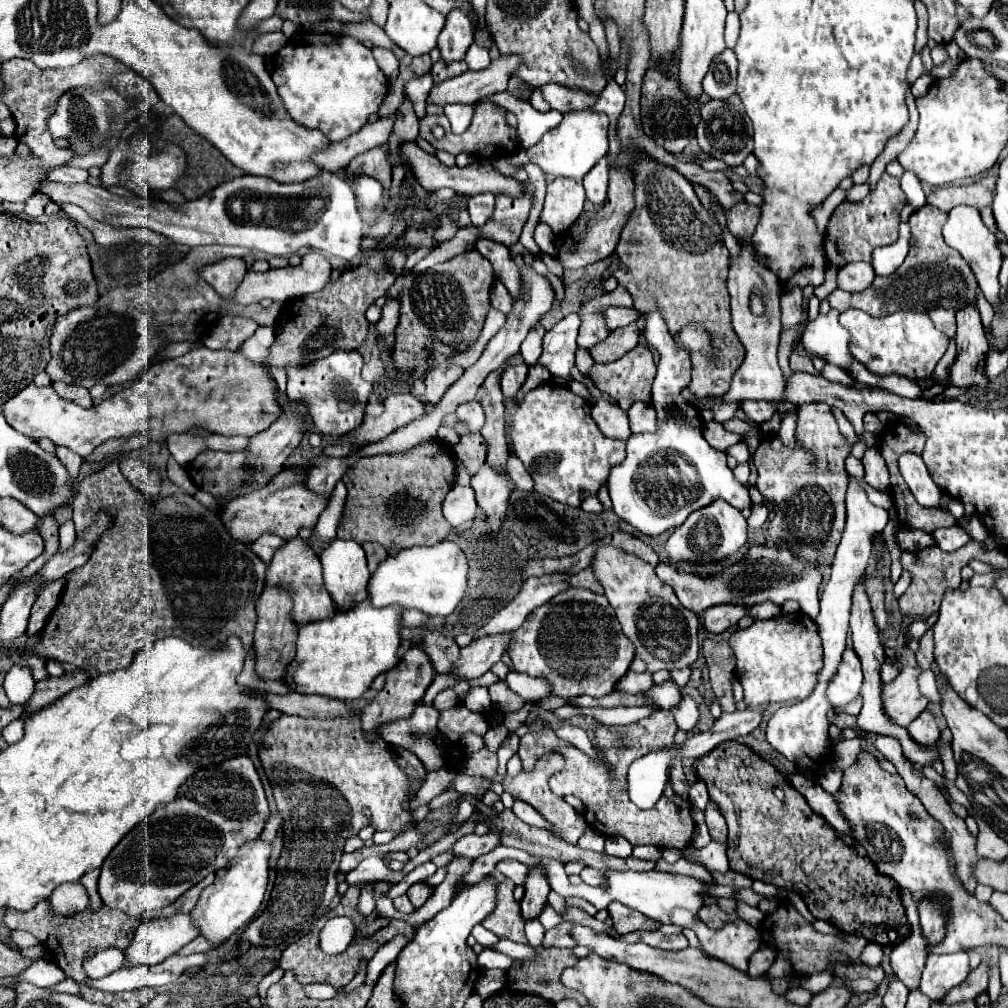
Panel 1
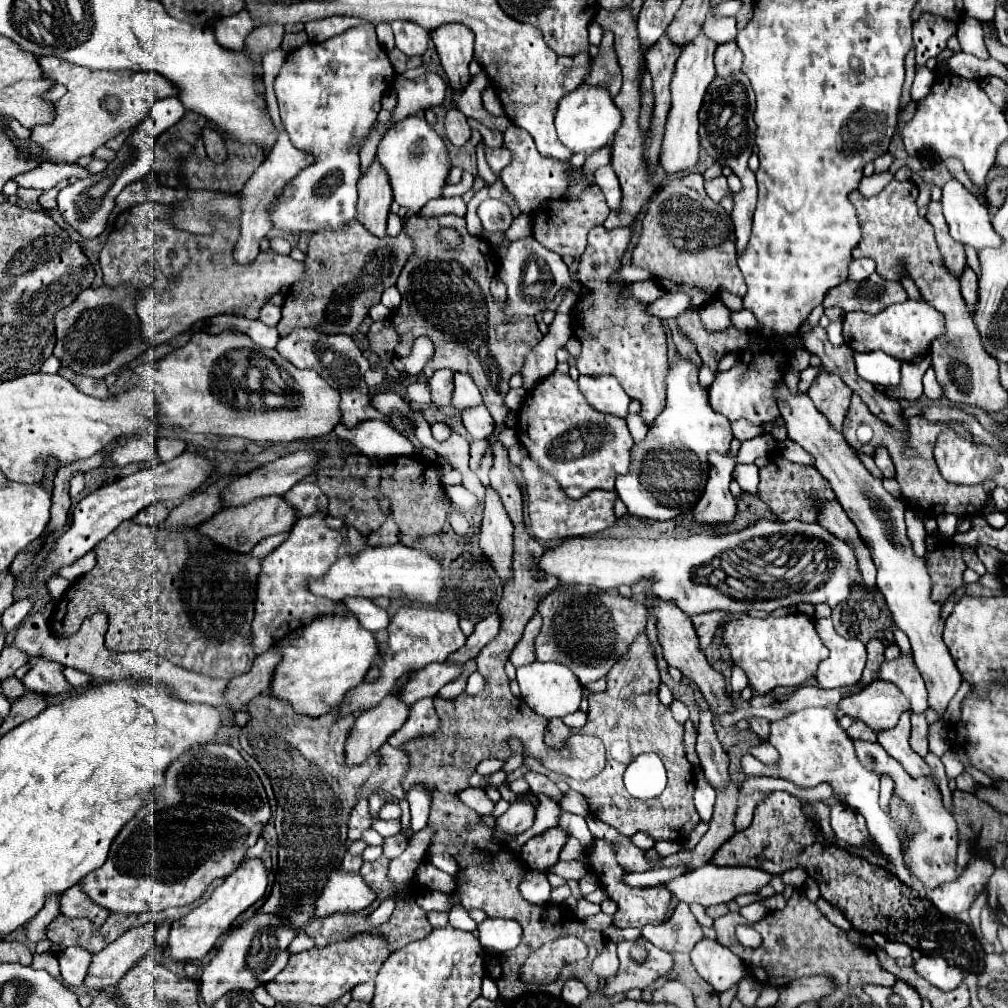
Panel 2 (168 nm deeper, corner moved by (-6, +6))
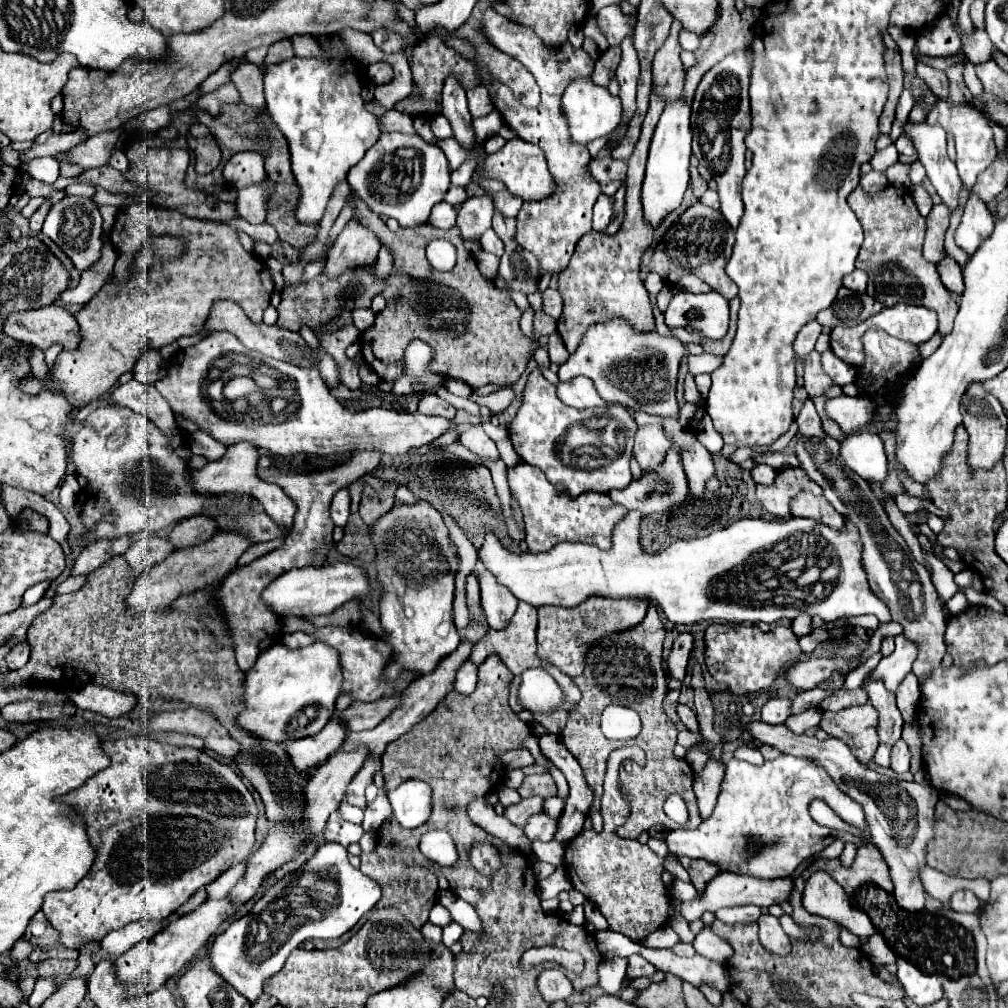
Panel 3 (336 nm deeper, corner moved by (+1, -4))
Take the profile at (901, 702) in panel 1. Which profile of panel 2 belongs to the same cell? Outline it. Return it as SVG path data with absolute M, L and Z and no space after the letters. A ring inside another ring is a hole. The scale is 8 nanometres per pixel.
M871 682L863 692L843 698L839 710L865 722L873 732L895 728L899 716L909 710L909 700L891 682Z

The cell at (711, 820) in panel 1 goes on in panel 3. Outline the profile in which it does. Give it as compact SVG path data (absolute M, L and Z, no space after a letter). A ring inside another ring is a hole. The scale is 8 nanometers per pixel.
M678 704L678 716L680 716L680 720L684 722L684 726L690 730L690 732L700 732L700 726L698 726L698 720L696 720L696 714L688 708L688 706L682 706L682 704Z

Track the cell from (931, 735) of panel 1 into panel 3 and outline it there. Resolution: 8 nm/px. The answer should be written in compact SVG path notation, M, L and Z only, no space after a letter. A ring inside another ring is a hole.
M902 738L892 748L892 770L900 772L900 774L910 770L910 748L908 748L908 744Z

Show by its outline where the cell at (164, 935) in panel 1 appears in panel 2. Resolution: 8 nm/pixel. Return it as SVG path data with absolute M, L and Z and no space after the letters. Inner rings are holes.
M139 926L127 930L107 948L93 954L83 984L89 990L97 990L97 992L117 984L123 972L127 972L127 968L133 968L143 956L151 952L151 948L155 948L151 928Z

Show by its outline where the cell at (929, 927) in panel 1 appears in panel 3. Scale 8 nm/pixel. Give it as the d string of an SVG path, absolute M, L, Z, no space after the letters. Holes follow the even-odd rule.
M958 890L950 898L950 906L954 912L978 912L980 902L970 890Z

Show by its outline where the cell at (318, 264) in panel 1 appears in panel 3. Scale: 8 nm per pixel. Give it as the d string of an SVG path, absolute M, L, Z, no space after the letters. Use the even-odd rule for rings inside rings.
M132 204L128 208L120 208L116 214L116 222L110 230L110 242L118 254L116 266L114 266L114 278L106 282L98 294L94 294L82 312L76 314L76 320L80 322L80 332L82 332L82 342L76 352L60 352L56 368L52 370L54 384L48 386L36 378L28 378L18 382L18 388L30 394L36 394L40 388L50 388L68 398L72 406L86 406L90 400L100 398L104 392L108 392L118 378L124 372L132 372L140 356L144 354L146 348L164 348L172 342L176 342L180 336L190 336L196 334L204 328L204 322L210 316L210 310L216 300L232 300L238 304L244 314L254 322L262 322L262 312L268 308L268 300L274 292L274 280L264 266L264 262L252 254L248 254L234 228L230 228L224 222L202 222L202 220L192 220L186 218L184 214L176 210L166 210L166 208L154 208L150 204ZM148 236L174 236L184 240L184 254L178 258L156 258L154 266L144 272L144 274L134 274L134 260L138 252L142 250L142 240Z

